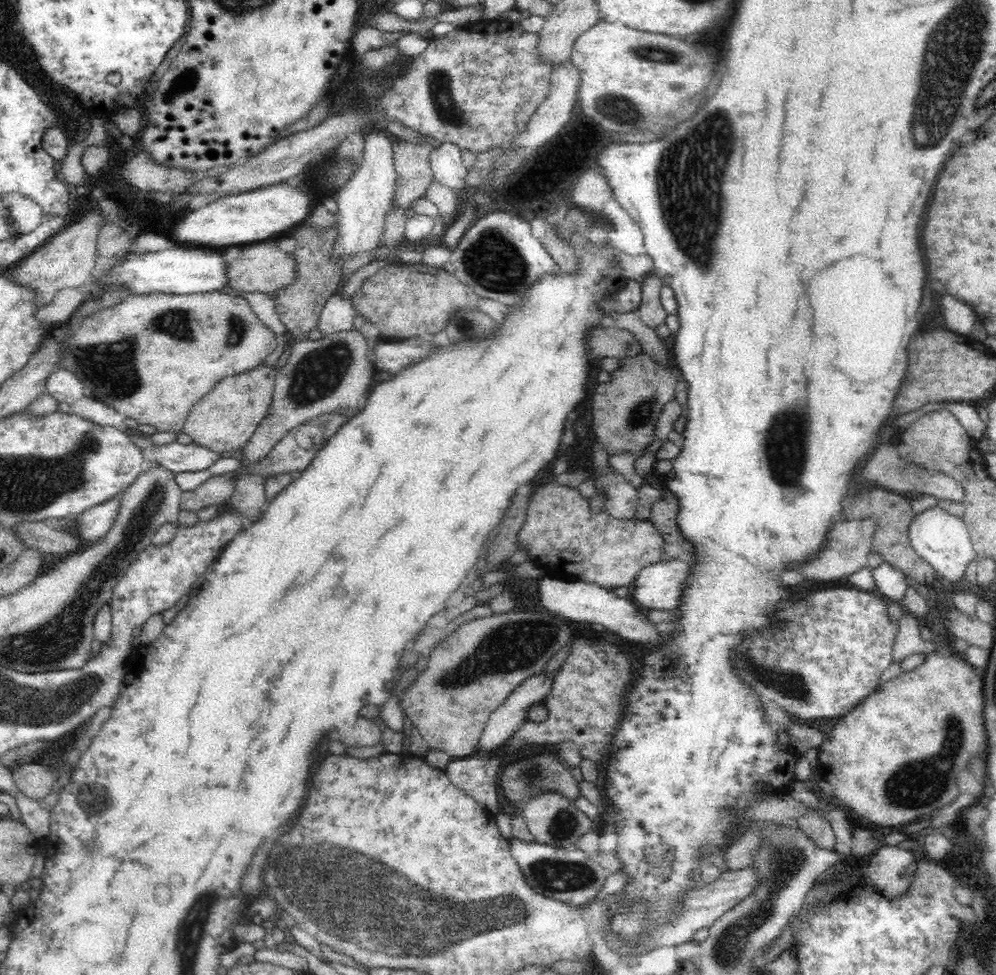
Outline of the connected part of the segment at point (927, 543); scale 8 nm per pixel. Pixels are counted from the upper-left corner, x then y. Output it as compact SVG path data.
M936 505L916 515L909 524L908 538L916 554L948 582L958 582L965 578L968 563L977 560L973 542L970 540L970 531L963 519L964 517L950 515Z

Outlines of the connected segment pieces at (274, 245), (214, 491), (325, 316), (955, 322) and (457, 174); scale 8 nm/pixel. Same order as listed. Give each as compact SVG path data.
M266 240L256 244L250 244L244 248L239 256L232 260L226 261L222 254L224 263L226 263L226 286L232 289L248 293L268 294L270 292L279 292L286 289L296 278L296 261L292 259L292 254L286 248L286 243Z
M214 475L190 492L181 494L180 509L196 512L210 504L221 505L234 494L234 480L226 475Z
M334 294L326 302L320 321L318 322L318 330L323 336L337 334L338 332L353 330L357 311L350 303L350 298L341 298L339 294Z
M948 294L942 298L942 312L948 331L964 337L969 337L974 323L978 320L977 314L968 304Z
M442 142L436 150L430 151L428 162L430 163L434 178L440 184L456 190L457 200L459 201L456 208L463 208L460 196L462 196L462 192L464 192L464 188L467 186L464 183L467 170L462 163L459 148L451 142Z

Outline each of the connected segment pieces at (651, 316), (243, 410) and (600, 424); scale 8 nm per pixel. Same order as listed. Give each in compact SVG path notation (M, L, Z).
M655 274L647 276L641 283L642 304L638 308L640 319L645 326L654 330L664 324L668 316L668 313L664 311L664 306L660 303L662 285L663 282Z
M261 365L236 376L226 376L190 408L183 433L190 437L192 444L221 455L241 452L259 428L266 410L270 410L278 372L273 366Z
M647 353L620 359L620 368L610 373L610 380L599 384L590 398L592 430L606 454L640 452L656 440L657 418L666 403L674 400L674 388L679 385L678 378Z

